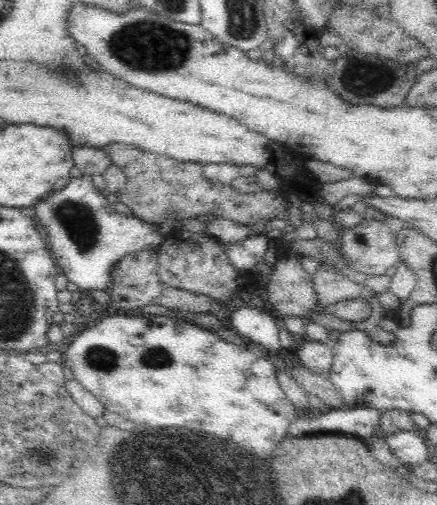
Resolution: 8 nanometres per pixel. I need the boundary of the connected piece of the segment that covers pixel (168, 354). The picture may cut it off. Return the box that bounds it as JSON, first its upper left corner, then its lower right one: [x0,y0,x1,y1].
[61,313,297,459]

